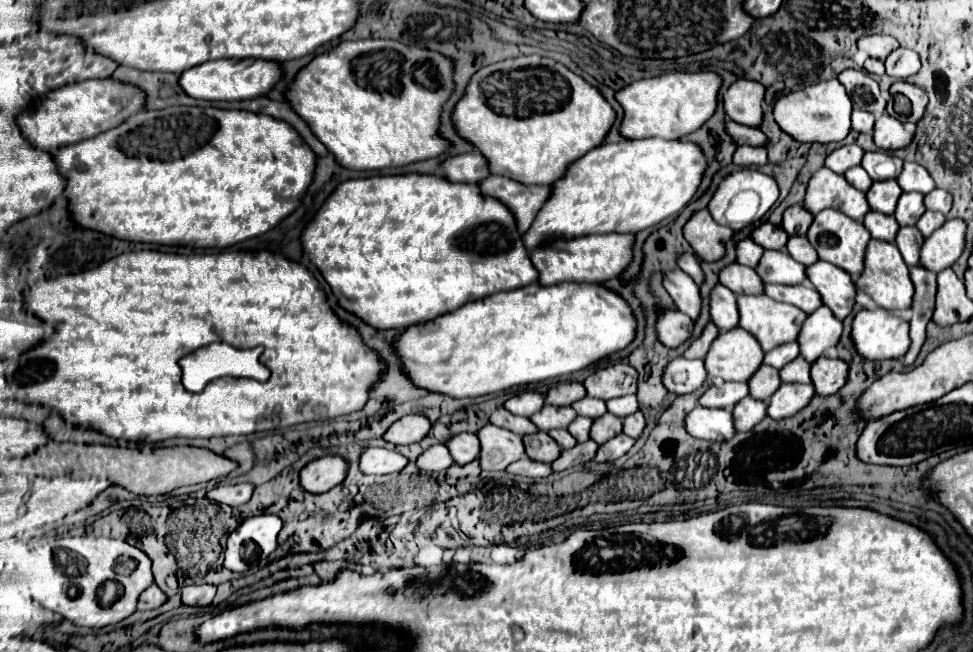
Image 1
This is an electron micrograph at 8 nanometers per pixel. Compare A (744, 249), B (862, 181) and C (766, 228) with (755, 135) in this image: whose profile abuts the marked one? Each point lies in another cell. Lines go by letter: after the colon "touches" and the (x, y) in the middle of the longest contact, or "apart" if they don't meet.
A: apart
B: apart
C: apart

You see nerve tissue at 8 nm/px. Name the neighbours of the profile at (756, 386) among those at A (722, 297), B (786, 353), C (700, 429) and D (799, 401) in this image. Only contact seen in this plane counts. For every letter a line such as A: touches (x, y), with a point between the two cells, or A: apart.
A: apart
B: touches (771, 365)
C: apart
D: touches (774, 392)

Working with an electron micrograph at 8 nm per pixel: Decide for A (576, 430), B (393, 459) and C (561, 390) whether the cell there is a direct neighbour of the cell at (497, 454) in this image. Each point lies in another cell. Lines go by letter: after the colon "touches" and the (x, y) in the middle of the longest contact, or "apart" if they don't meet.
A: apart
B: apart
C: apart

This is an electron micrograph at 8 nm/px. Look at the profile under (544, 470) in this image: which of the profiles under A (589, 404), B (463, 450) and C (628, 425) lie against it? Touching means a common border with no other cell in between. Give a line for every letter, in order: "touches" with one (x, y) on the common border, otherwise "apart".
A: apart
B: apart
C: apart

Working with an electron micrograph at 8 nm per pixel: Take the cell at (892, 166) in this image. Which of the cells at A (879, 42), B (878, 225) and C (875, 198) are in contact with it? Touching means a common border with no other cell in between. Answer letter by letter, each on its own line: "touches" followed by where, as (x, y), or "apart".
A: apart
B: apart
C: touches (884, 179)

